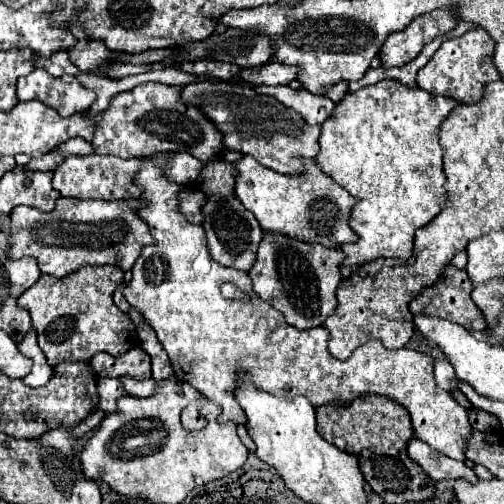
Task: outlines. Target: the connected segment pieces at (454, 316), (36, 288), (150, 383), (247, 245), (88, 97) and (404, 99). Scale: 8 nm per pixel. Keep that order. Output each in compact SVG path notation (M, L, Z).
M449 264L449 266L445 266L443 274L439 276L439 280L433 286L427 286L417 294L417 298L409 304L409 310L413 314L427 314L427 316L453 320L453 322L465 326L467 330L485 330L487 328L485 318L483 318L481 310L473 304L471 290L473 290L473 284L471 284L471 278L467 276L467 272Z
M83 266L65 278L41 274L41 278L19 296L17 304L29 312L33 328L39 334L39 346L45 352L47 362L51 366L57 364L57 360L91 360L99 352L121 356L129 348L141 344L133 320L125 312L121 312L113 302L113 292L123 282L123 276L125 272L119 266Z
M121 378L121 382L125 382L125 388L129 388L129 392L133 392L133 396L151 396L155 392L157 380L155 378L147 378L147 380L133 380L133 378Z
M225 160L207 162L199 174L197 184L199 184L199 190L207 196L201 212L205 216L203 228L207 232L207 246L209 246L213 260L223 266L249 272L249 268L253 266L253 260L257 254L257 244L261 242L263 230L261 230L259 222L255 220L255 216L249 210L245 210L245 206L235 196L233 164L225 162Z
M33 70L31 74L21 76L17 80L17 98L21 102L41 100L61 116L83 114L95 102L95 94L87 90L77 76L65 74L55 78L45 70Z
M381 80L381 82L373 84L373 86L365 86L365 88L357 90L357 92L347 94L347 96L335 106L333 116L331 116L327 122L323 122L323 130L321 130L321 138L319 138L321 150L319 150L319 154L317 154L315 160L317 160L317 164L321 166L321 170L323 170L327 176L331 176L337 184L341 184L345 190L349 190L349 192L357 198L357 204L353 206L351 216L349 216L349 226L351 226L351 230L355 230L357 242L353 242L353 244L341 244L341 250L343 250L343 254L345 254L345 260L341 262L341 268L361 266L361 264L365 264L365 262L369 262L369 260L375 260L375 258L381 258L381 256L385 256L385 258L401 258L401 260L407 260L407 258L411 256L415 230L419 230L419 228L423 228L425 224L429 224L429 222L441 212L441 208L443 208L443 204L445 204L445 200L447 200L447 194L445 194L445 188L443 188L443 184L445 184L443 160L441 160L441 158L443 158L443 148L441 148L441 144L439 144L437 134L439 134L439 124L441 124L441 122L445 120L445 116L455 108L455 104L457 104L457 102L451 100L451 98L447 98L447 96L435 96L435 94L429 94L429 92L425 92L425 90L421 90L421 88L407 88L407 86L399 84L397 80Z

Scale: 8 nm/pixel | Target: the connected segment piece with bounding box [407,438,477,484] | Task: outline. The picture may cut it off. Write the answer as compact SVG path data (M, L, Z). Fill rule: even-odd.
M413 438L407 442L407 454L413 462L417 462L423 472L431 478L431 480L455 480L455 478L465 478L467 482L475 484L477 476L473 472L471 466L467 466L465 462L447 458L445 454L431 450L425 442Z

